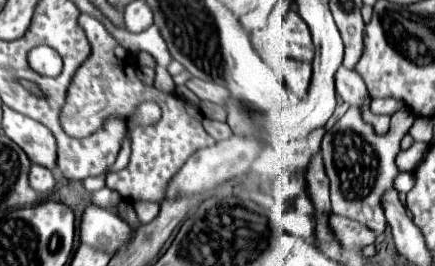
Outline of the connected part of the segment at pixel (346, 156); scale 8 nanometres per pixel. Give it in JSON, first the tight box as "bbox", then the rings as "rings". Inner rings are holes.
{"bbox":[321,109,415,233],"rings":[[[349,109],[323,137],[321,157],[325,173],[331,181],[331,211],[349,219],[355,219],[375,233],[385,231],[383,195],[395,187],[399,167],[395,157],[399,153],[399,141],[413,125],[415,117],[409,109],[401,109],[391,117],[391,129],[385,135],[375,133],[373,125],[359,117],[357,109]]]}

